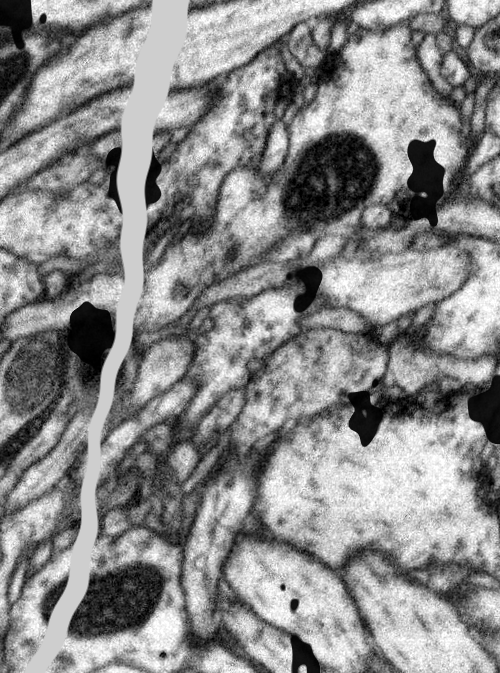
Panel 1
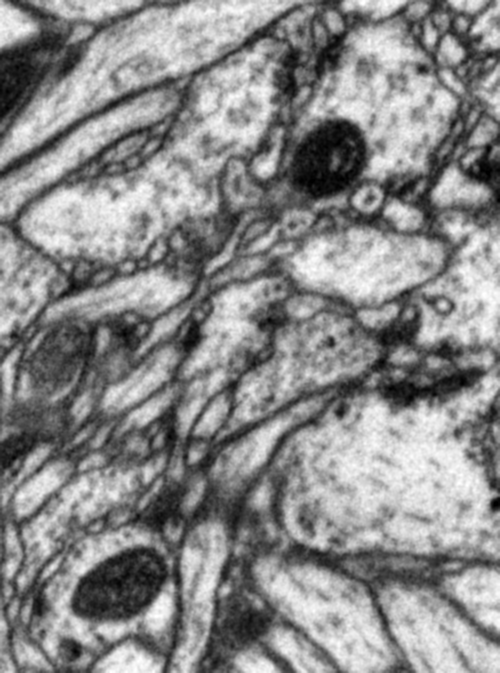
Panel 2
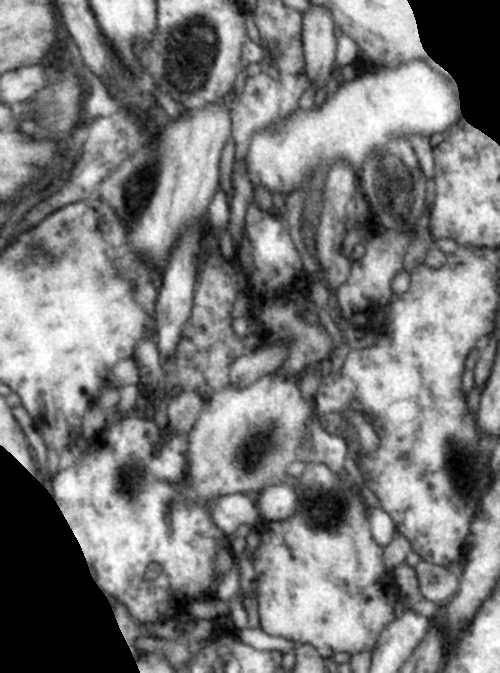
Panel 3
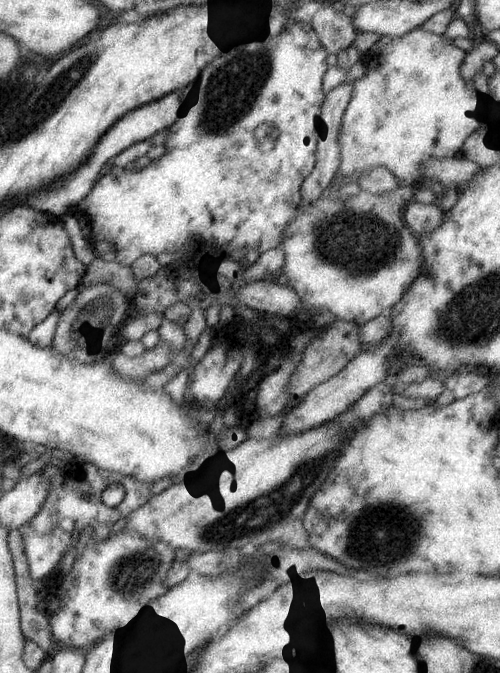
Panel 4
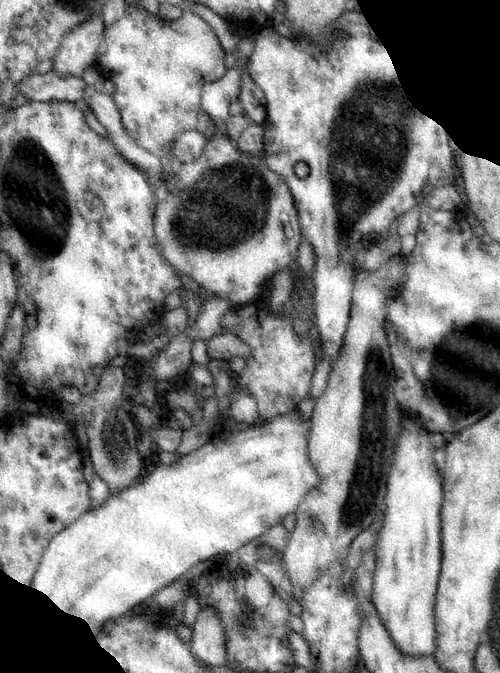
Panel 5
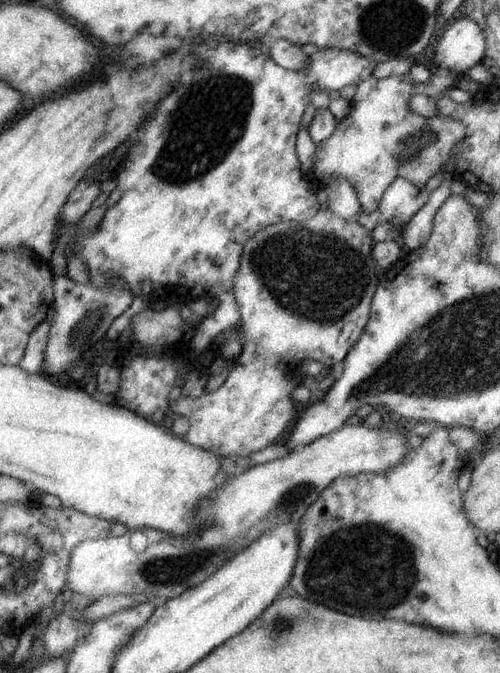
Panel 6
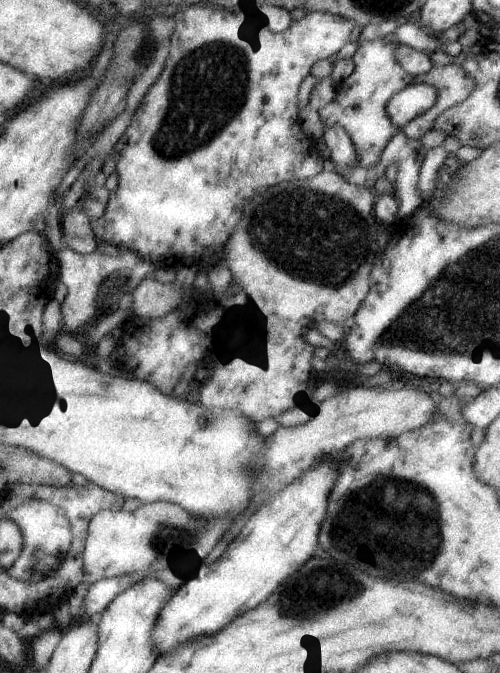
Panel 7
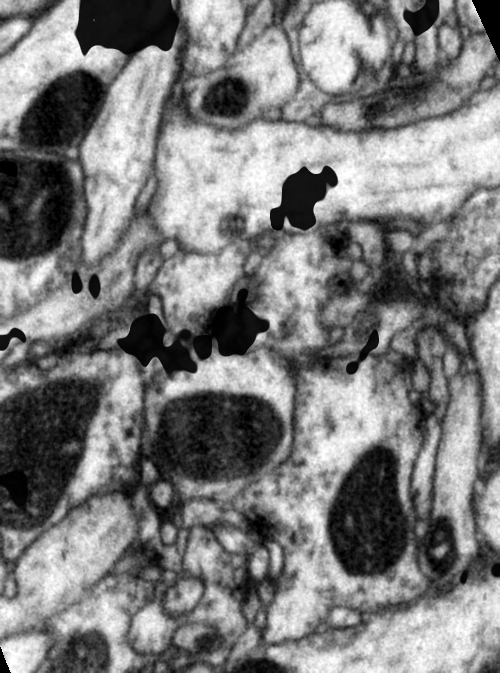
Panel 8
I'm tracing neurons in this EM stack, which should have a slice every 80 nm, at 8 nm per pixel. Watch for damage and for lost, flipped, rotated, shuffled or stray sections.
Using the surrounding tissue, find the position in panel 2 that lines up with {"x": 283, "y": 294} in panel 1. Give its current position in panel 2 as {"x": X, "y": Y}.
{"x": 278, "y": 279}

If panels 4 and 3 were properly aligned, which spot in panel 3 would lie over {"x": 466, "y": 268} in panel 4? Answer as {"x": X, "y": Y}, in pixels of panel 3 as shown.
{"x": 170, "y": 505}

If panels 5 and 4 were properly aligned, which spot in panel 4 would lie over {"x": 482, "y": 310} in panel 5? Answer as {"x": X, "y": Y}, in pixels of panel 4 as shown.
{"x": 439, "y": 503}

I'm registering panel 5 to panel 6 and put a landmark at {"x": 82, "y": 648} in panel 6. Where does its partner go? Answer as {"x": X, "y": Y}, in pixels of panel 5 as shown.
{"x": 355, "y": 629}

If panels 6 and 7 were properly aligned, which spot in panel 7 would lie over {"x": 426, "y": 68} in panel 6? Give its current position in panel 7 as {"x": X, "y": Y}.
{"x": 420, "y": 25}

